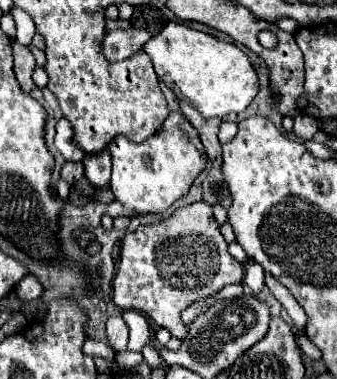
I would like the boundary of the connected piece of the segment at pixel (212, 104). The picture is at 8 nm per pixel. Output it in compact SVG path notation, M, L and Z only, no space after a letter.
M171 21L161 33L145 43L143 51L151 57L159 79L177 95L177 99L199 109L203 117L241 113L257 95L259 81L249 57L239 47L203 31Z

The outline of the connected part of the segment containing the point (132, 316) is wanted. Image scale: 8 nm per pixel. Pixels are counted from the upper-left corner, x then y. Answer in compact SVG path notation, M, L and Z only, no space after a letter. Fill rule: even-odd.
M125 311L123 313L125 323L129 325L129 351L141 351L145 343L149 341L149 327L145 323L145 317L139 311Z

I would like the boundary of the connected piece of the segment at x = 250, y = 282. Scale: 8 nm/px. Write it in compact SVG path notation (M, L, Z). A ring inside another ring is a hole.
M247 261L243 265L247 269L245 271L245 285L251 289L253 295L259 295L263 291L263 287L265 287L265 273L263 273L263 269L259 265L255 265L253 261Z

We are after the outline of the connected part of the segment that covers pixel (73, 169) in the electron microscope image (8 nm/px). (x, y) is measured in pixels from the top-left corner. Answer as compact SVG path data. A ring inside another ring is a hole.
M65 161L63 169L61 169L61 177L67 181L67 183L73 183L77 179L83 177L83 163L73 163L73 161Z

